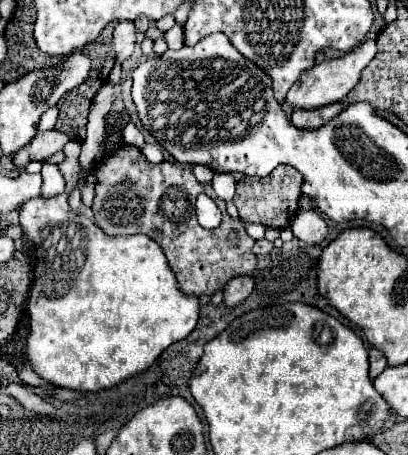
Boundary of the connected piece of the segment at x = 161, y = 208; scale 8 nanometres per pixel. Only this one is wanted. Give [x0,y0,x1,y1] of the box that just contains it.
[93,145,257,297]

